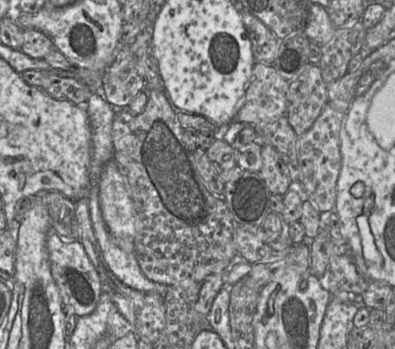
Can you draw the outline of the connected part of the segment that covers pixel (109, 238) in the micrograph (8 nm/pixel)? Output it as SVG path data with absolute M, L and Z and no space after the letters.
M98 184L88 194L90 217L104 260L112 273L125 285L143 293L157 292L164 296L169 286L148 279L142 272L135 251L126 251L110 233L100 209Z

